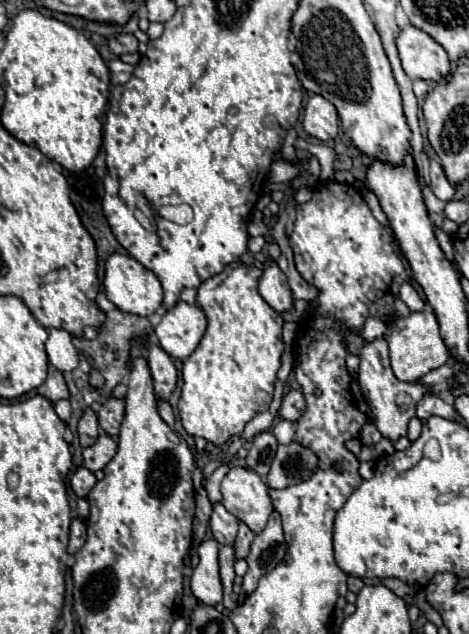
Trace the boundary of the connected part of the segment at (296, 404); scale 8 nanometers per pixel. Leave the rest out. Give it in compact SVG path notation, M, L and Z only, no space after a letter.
M292 389L282 401L280 417L288 419L288 421L298 421L300 415L304 413L304 409L306 409L306 399L304 399L302 389Z

